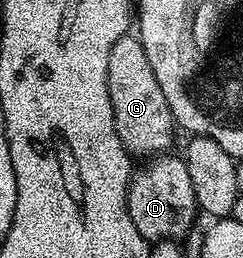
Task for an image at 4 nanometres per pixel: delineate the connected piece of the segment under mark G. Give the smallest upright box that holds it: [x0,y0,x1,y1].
[108,35,174,158]

